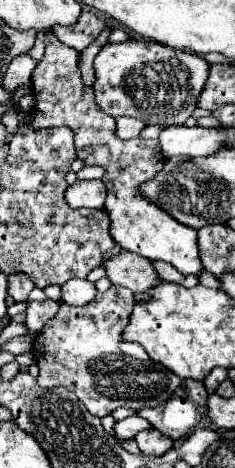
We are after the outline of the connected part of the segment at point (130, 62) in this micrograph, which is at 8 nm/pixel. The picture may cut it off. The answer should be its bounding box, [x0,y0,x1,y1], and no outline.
[95,39,209,125]

